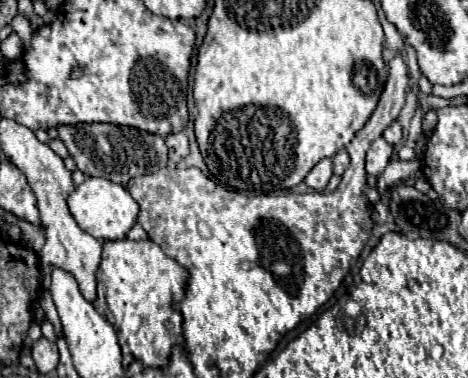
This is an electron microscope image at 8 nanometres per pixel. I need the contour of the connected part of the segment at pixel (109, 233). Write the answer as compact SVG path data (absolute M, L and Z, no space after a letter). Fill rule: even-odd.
M86 178L80 186L74 188L74 192L70 192L68 208L76 224L84 232L88 232L90 236L102 242L126 238L126 232L136 224L136 214L138 214L138 204L130 196L130 192L124 186L114 184L106 178Z

